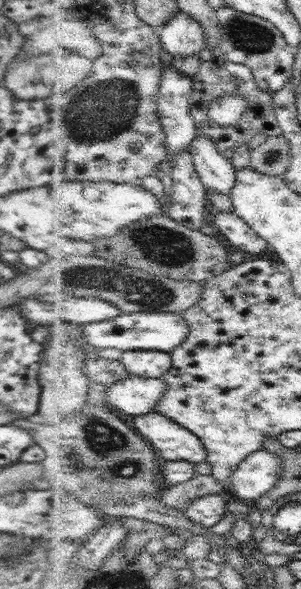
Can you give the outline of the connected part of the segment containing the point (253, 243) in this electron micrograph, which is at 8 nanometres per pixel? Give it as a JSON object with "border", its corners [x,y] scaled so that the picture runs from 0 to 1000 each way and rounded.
{"border":[[[714,358],[701,379],[797,424],[864,433],[897,423],[897,413],[877,406],[797,363]]]}

